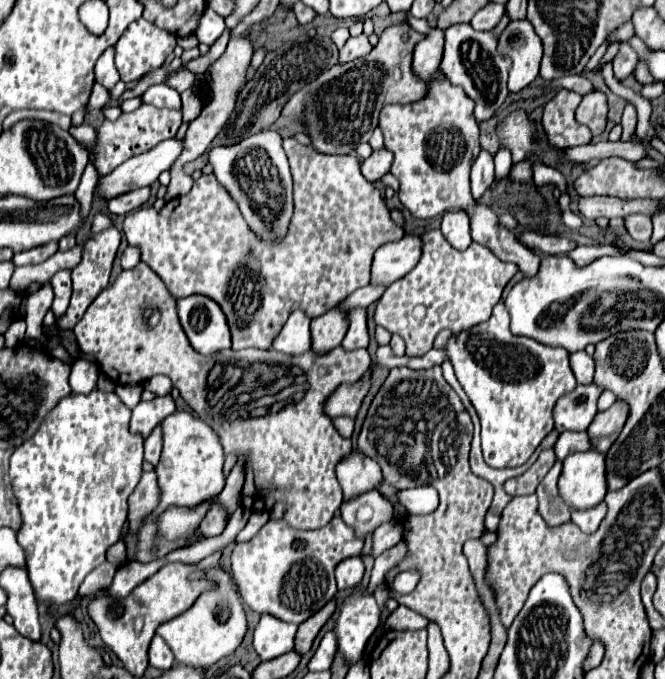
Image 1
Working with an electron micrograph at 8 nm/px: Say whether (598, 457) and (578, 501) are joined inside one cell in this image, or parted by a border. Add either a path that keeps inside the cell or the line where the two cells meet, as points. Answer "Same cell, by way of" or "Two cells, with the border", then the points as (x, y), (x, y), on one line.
Same cell, by way of (582, 481)

